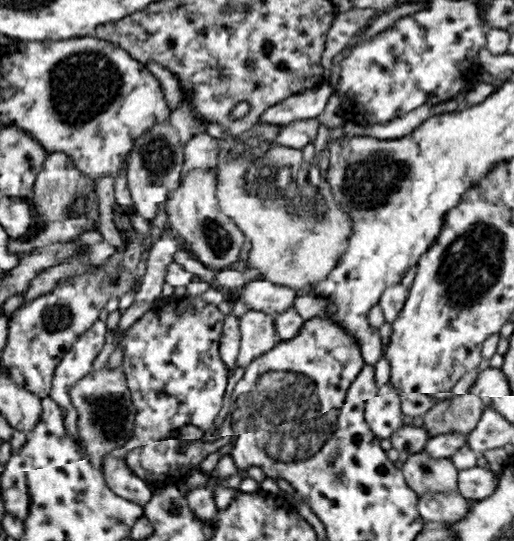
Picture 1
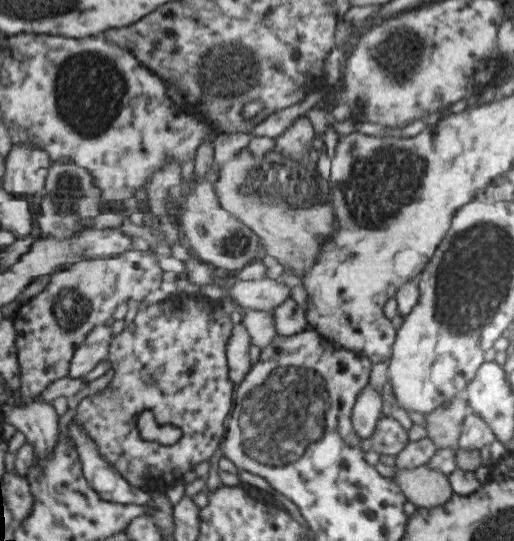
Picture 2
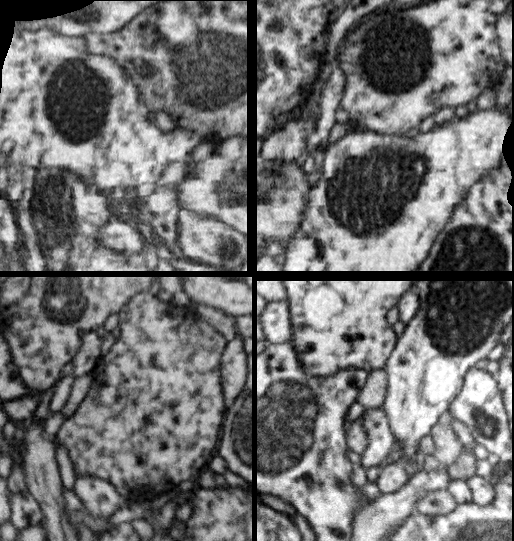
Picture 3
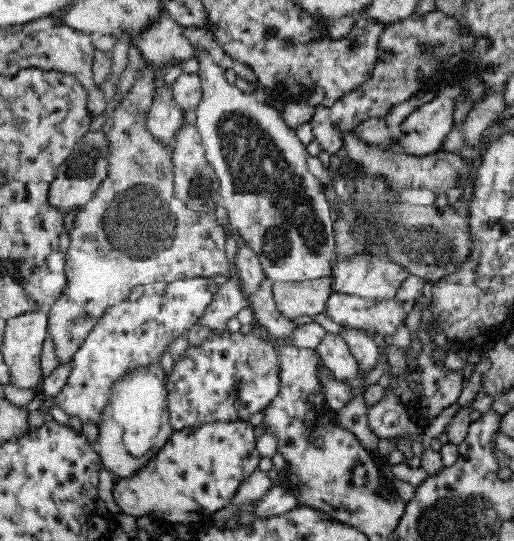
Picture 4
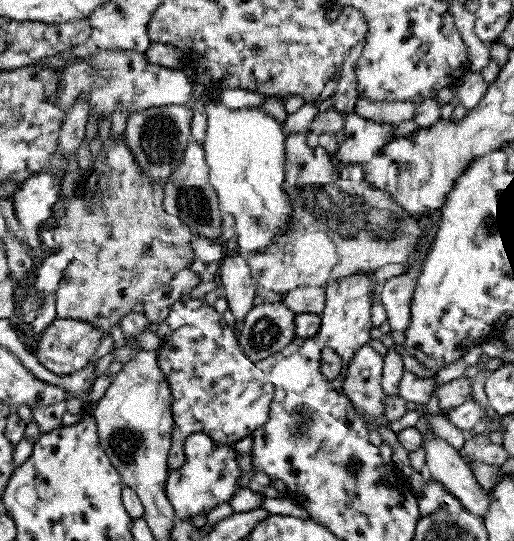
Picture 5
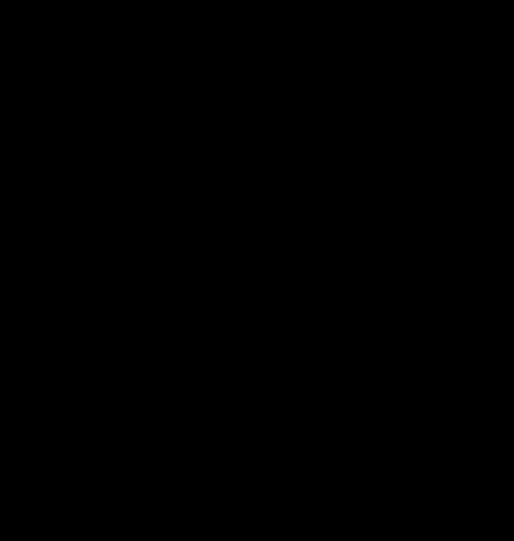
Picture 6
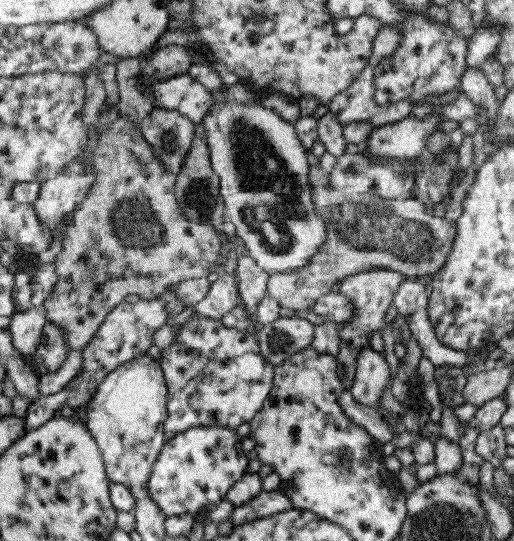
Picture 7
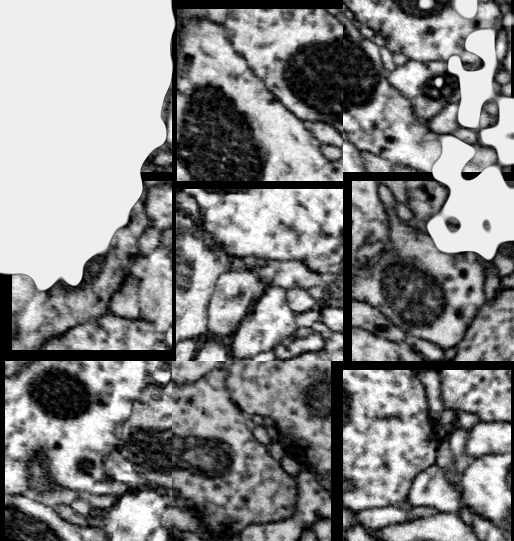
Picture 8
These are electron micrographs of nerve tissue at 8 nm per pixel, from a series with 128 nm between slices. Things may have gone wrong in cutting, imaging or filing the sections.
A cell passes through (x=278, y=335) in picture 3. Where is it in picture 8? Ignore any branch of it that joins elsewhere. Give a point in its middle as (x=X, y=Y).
(x=290, y=275)

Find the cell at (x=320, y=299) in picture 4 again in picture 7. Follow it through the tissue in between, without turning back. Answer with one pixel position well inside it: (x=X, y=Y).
(x=399, y=235)

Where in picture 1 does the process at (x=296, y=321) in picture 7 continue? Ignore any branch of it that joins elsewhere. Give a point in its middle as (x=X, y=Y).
(x=257, y=334)

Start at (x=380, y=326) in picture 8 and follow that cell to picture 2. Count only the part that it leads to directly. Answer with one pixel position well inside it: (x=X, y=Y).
(x=237, y=348)

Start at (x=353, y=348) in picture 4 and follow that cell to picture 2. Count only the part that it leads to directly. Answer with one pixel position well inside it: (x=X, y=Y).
(x=367, y=409)

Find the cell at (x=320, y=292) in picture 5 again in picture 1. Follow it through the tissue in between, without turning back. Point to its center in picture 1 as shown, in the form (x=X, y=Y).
(x=262, y=296)

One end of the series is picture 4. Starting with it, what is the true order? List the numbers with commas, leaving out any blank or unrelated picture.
4, 7, 5, 1, 2, 3, 8

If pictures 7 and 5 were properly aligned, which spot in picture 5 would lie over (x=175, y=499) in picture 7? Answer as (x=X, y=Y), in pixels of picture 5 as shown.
(x=186, y=506)

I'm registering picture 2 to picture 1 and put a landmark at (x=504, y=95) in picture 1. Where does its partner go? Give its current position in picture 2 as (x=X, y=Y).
(x=513, y=94)

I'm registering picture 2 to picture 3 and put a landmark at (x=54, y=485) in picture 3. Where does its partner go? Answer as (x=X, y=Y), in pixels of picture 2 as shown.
(x=59, y=479)

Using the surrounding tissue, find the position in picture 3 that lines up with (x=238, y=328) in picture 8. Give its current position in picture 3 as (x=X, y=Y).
(x=193, y=261)

